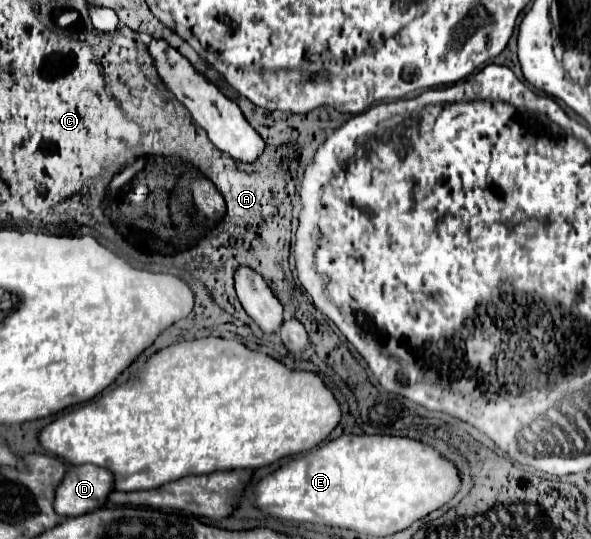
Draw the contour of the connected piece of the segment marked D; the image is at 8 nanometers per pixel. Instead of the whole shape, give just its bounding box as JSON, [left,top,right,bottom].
[54,464,112,516]

